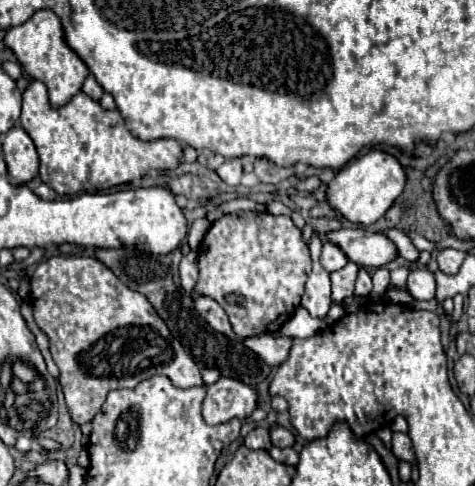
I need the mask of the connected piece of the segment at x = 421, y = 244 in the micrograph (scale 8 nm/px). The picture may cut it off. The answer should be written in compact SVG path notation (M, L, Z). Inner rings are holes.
M404 231L404 233L410 237L410 241L414 243L414 247L416 247L418 251L426 251L426 249L428 249L428 251L434 251L436 245L430 243L428 239L424 239L422 235L418 235L418 233L414 233L414 231Z

